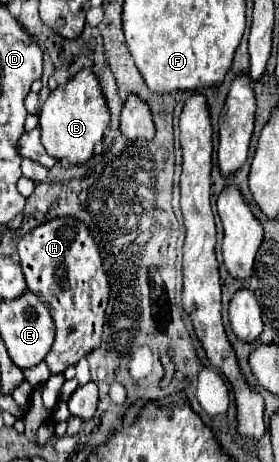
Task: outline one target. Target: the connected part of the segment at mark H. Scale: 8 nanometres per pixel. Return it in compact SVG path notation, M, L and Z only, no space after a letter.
M56 218L22 236L18 242L18 256L30 292L48 306L54 318L56 340L44 362L52 374L60 374L98 348L102 340L104 308L110 284L102 270L100 252L84 222L74 218Z

